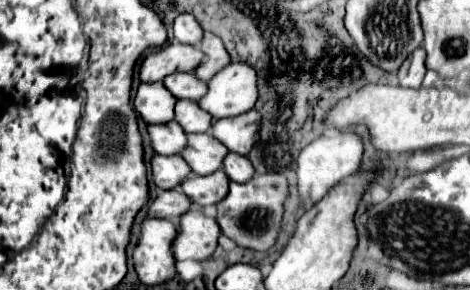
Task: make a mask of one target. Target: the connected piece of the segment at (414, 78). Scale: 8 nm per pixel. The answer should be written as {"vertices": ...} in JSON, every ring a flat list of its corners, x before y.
{"vertices":[[416,49,416,51,406,59,406,63,398,69,400,87,418,89,418,87,422,85,422,79,424,79,424,75,426,75,424,59,426,59,426,51,424,51,424,49]]}

